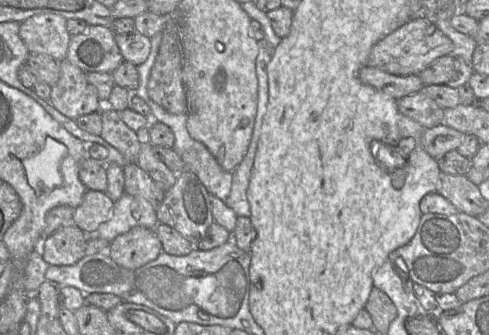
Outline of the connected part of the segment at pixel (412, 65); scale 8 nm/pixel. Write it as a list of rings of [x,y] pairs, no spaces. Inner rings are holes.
[[[412,17],[372,47],[365,65],[394,75],[419,74],[435,59],[450,54],[452,49],[452,41],[434,23],[425,17]]]

